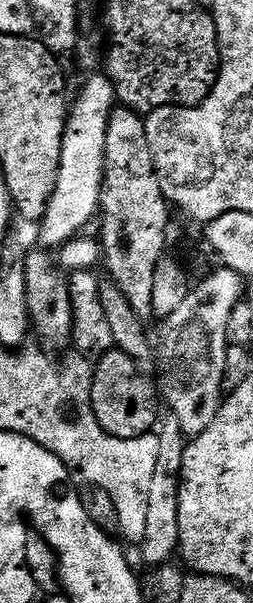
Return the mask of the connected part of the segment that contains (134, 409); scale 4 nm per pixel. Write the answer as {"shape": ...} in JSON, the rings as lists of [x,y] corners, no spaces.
{"shape":[[[118,350],[106,352],[94,365],[93,371],[93,414],[97,414],[97,422],[101,422],[101,426],[110,436],[115,436],[118,440],[132,440],[148,435],[160,423],[160,389],[156,381],[154,384],[152,377],[142,372],[137,362],[133,362],[133,358],[129,358],[129,354]]]}

